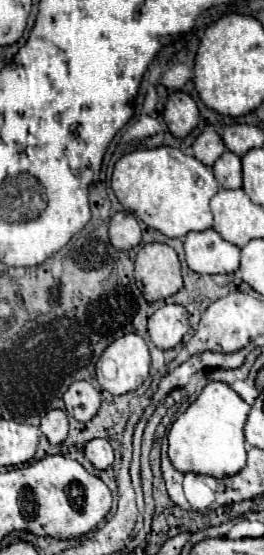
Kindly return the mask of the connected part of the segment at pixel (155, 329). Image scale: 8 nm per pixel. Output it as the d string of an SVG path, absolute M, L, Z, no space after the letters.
M166 304L148 320L148 334L160 350L176 348L186 336L188 328L188 312L180 304Z

